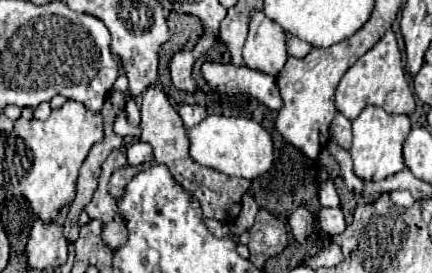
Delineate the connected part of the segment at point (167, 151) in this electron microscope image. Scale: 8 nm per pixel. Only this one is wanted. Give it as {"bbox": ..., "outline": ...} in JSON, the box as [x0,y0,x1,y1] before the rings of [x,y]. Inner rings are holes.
{"bbox":[108,86,250,224],"outline":[[[150,86],[144,94],[142,94],[142,104],[140,104],[140,114],[142,114],[142,122],[140,122],[140,140],[148,142],[152,146],[153,162],[145,163],[139,166],[127,165],[115,171],[109,181],[108,189],[110,194],[116,198],[124,196],[126,192],[126,184],[142,170],[146,170],[154,164],[166,164],[170,168],[170,172],[174,174],[174,178],[178,180],[178,184],[182,184],[186,190],[190,190],[198,202],[202,204],[204,216],[206,218],[214,218],[220,220],[224,224],[230,224],[238,218],[240,214],[240,198],[244,192],[248,192],[250,182],[244,178],[232,178],[226,176],[222,172],[216,172],[212,168],[204,168],[196,162],[190,160],[188,154],[188,136],[186,136],[186,128],[178,116],[178,112],[174,110],[174,106],[170,104],[168,96],[158,88],[158,86]]]}

